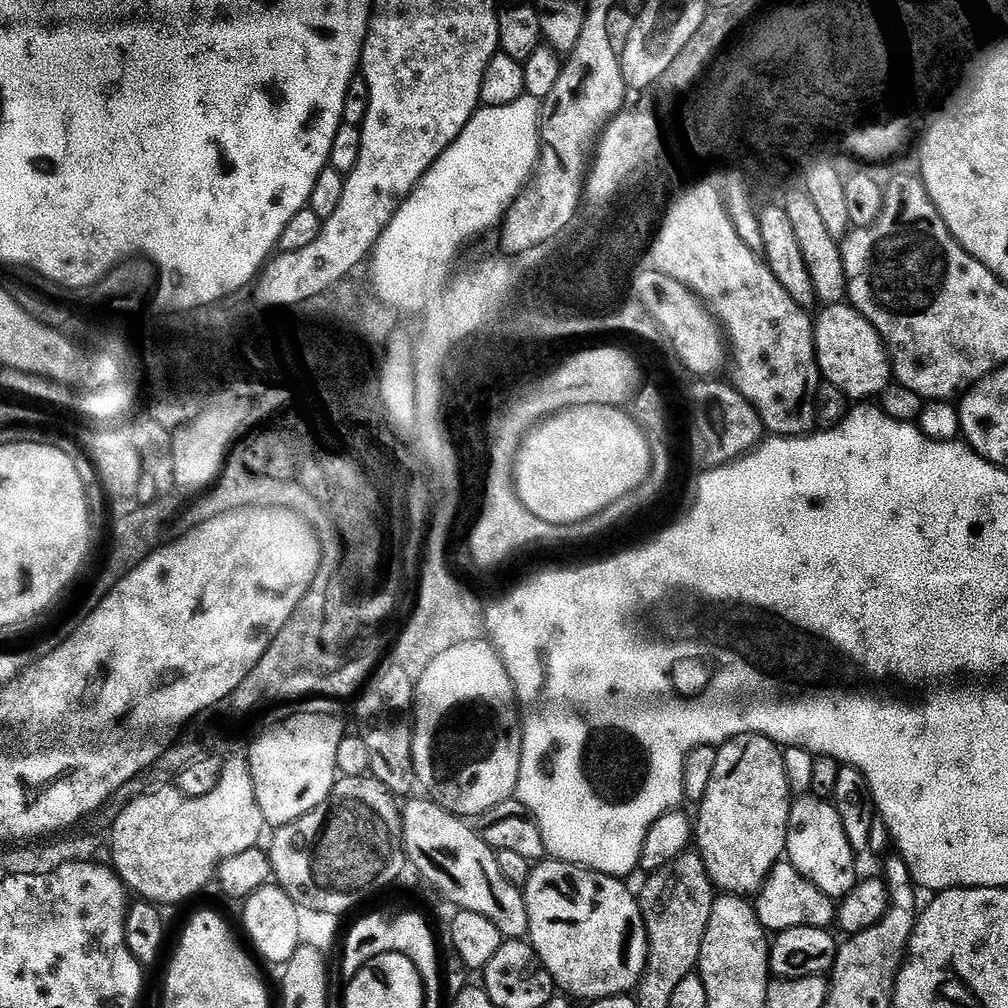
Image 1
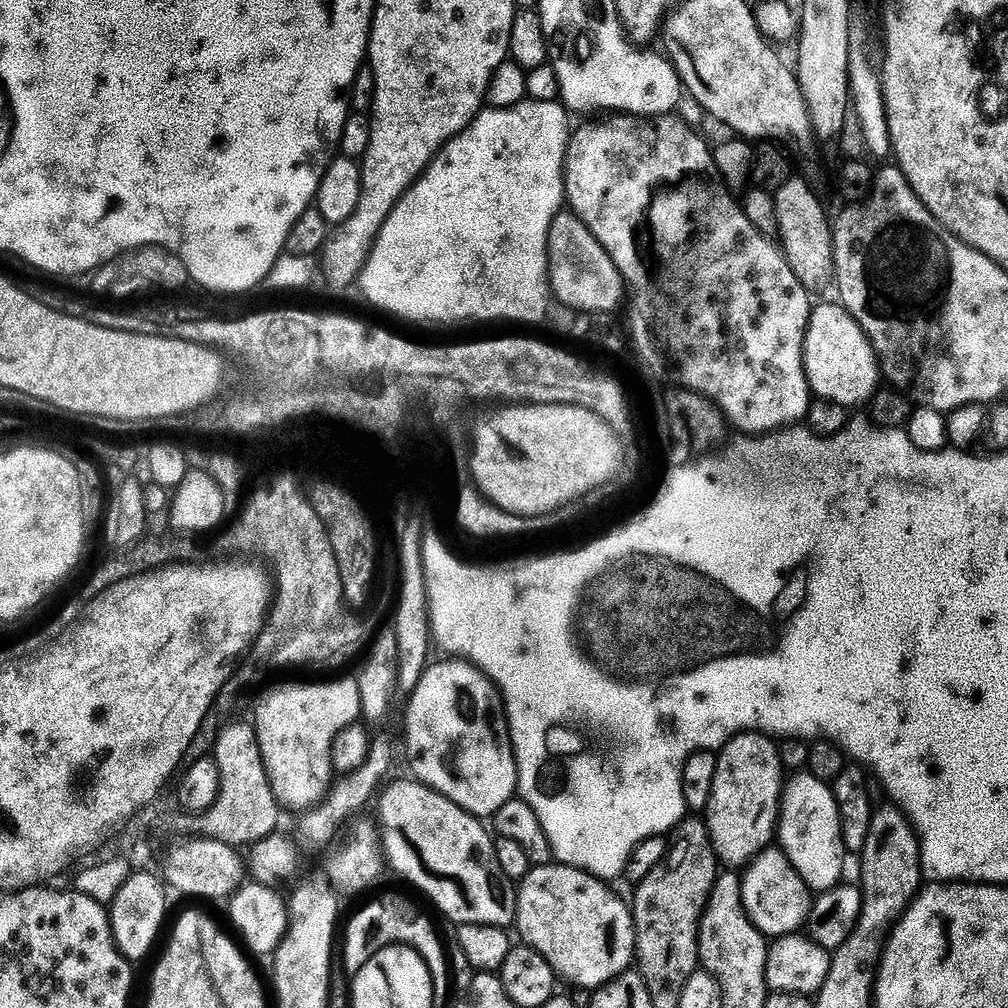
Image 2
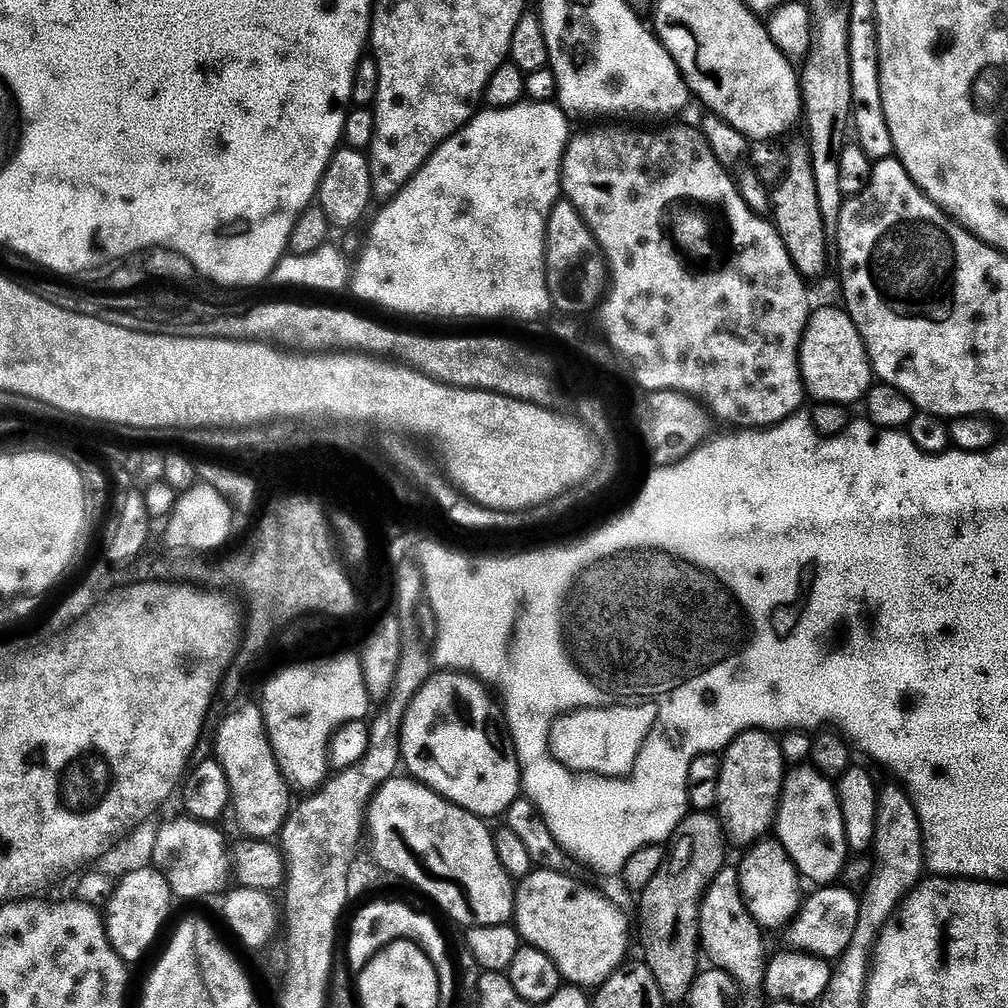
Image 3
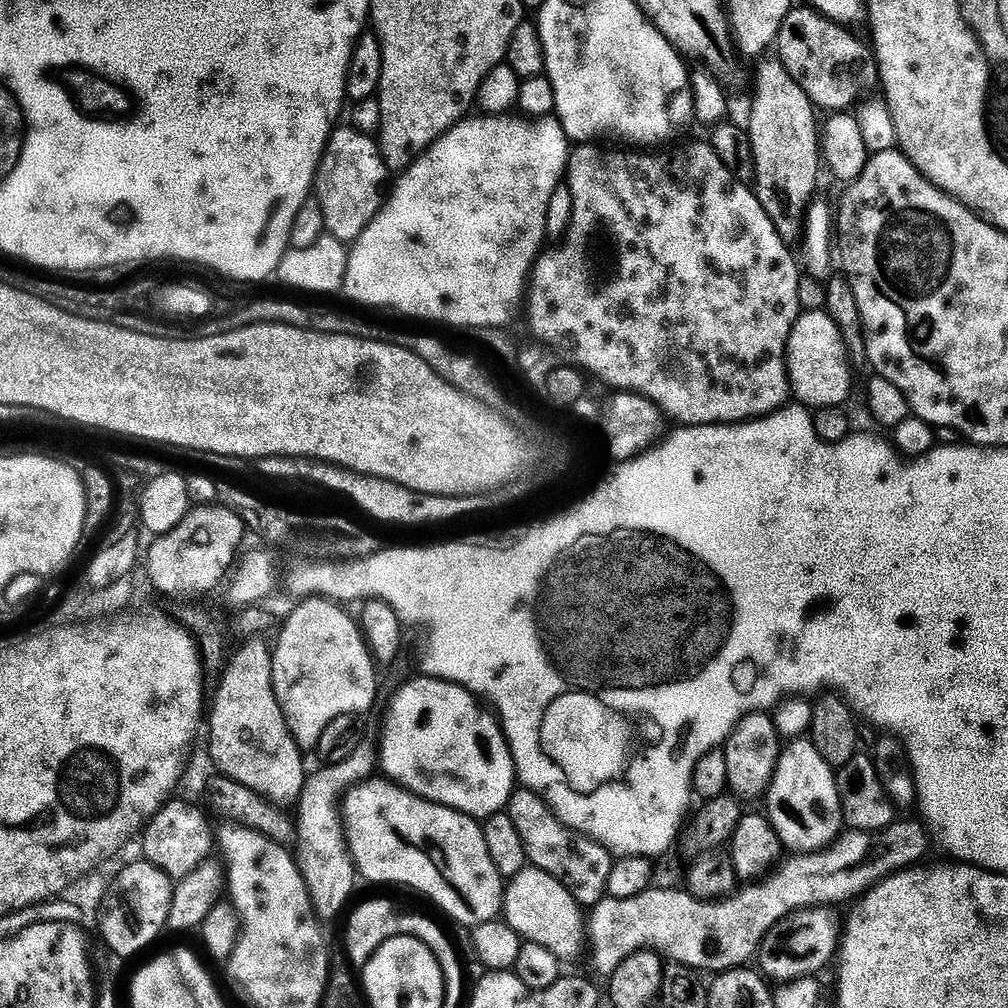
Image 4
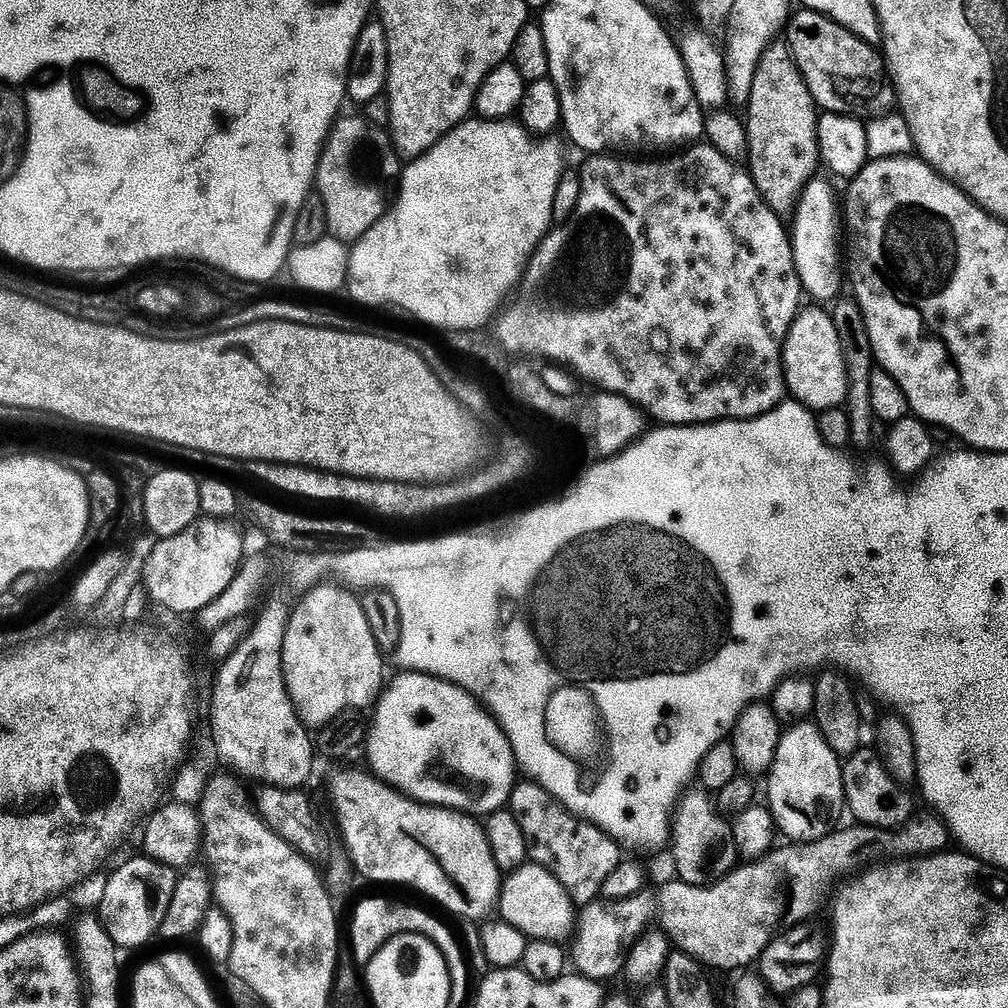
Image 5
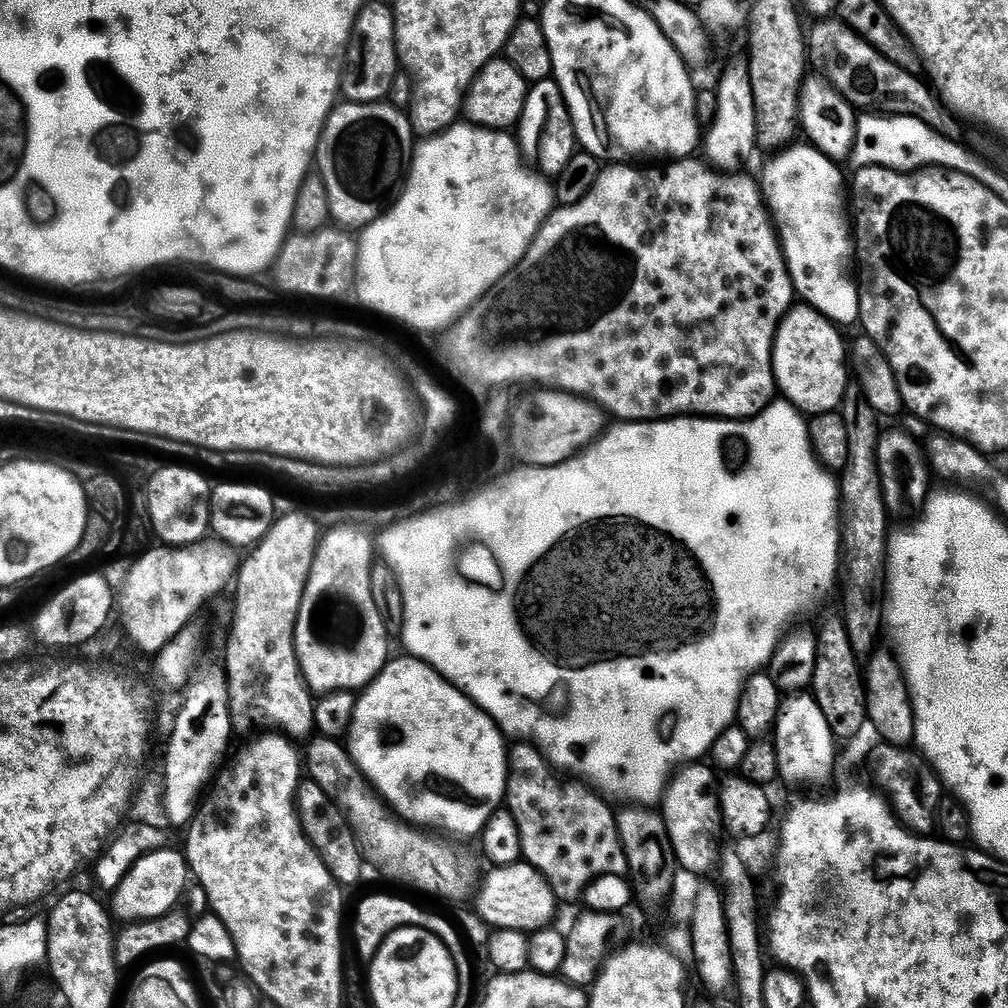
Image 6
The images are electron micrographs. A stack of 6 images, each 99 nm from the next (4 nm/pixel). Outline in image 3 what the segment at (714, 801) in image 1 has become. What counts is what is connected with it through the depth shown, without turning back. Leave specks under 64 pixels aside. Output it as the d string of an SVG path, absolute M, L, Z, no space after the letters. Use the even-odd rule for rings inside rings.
M752 728L741 736L735 736L724 749L715 807L720 823L733 845L751 846L773 831L785 775L786 761L780 749L780 741L773 733Z

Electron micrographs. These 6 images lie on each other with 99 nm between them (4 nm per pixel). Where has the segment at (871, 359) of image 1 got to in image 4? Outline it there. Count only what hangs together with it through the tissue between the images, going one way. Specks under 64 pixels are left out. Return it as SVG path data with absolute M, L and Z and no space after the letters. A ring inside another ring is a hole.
M805 311L792 327L788 339L788 375L801 405L809 410L847 405L852 392L852 364L847 345L827 311Z

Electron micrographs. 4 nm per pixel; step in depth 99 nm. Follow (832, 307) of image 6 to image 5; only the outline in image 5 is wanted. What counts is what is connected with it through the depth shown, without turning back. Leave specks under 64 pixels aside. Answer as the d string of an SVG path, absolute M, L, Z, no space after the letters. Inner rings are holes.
M813 178L805 185L798 199L794 215L790 220L790 239L796 269L800 275L800 286L805 293L813 296L813 301L835 301L841 295L840 272L842 276L842 260L840 264L840 244L836 241L836 220L838 224L838 196L824 180Z

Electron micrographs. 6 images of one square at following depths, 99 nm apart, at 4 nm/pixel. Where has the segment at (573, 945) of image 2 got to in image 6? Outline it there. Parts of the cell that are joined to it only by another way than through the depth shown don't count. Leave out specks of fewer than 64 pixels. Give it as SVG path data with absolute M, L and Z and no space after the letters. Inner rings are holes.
M521 862L505 868L493 867L491 871L485 880L483 877L482 889L478 894L478 911L489 926L493 929L509 928L531 934L539 928L549 927L555 921L552 919L556 916L558 901L548 880L536 868L531 868L527 862Z

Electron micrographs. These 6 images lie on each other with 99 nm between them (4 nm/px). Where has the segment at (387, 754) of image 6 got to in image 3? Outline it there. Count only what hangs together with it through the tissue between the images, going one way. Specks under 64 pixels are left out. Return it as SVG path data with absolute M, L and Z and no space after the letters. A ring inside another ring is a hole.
M451 670L437 671L428 677L412 703L408 705L399 735L400 755L403 767L408 767L407 775L411 779L419 780L450 803L457 804L459 808L464 808L481 818L503 817L508 807L522 796L520 762L515 751L506 743L501 721L499 724L492 717L492 700L488 695L489 689L471 674Z

